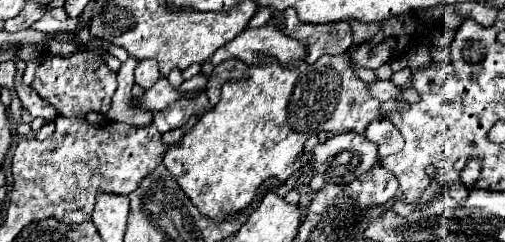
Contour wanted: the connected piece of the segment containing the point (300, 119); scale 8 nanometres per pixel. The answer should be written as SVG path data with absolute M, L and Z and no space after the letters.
M344 53L344 55L322 55L322 57L316 61L316 69L314 69L312 65L308 65L308 63L298 65L298 69L294 69L294 67L282 69L282 65L274 65L274 61L270 61L270 65L258 65L258 67L250 69L250 79L246 79L246 81L236 81L236 83L232 83L232 81L226 83L226 85L222 87L222 95L220 95L218 105L212 107L210 111L206 111L206 113L202 115L202 119L200 119L188 133L184 133L184 137L182 137L176 145L170 145L170 147L166 149L166 153L164 153L164 157L162 157L162 163L164 163L166 169L176 177L180 189L192 199L194 207L200 209L200 213L202 213L204 217L208 217L208 219L220 223L220 221L224 221L228 215L234 215L234 213L240 213L242 209L246 209L246 205L250 205L250 203L254 201L256 189L258 189L266 179L276 177L280 183L284 183L294 171L298 171L298 169L300 169L300 155L302 155L304 143L306 143L306 139L308 139L310 135L320 133L320 131L326 131L326 133L330 133L330 135L354 131L354 133L360 133L360 135L362 135L362 133L366 131L366 127L368 127L374 119L378 119L378 117L382 117L382 113L380 113L380 101L374 99L374 97L370 97L370 93L368 93L368 89L366 89L366 83L364 83L362 79L358 79L356 73L352 71L350 59L348 59L346 53Z

